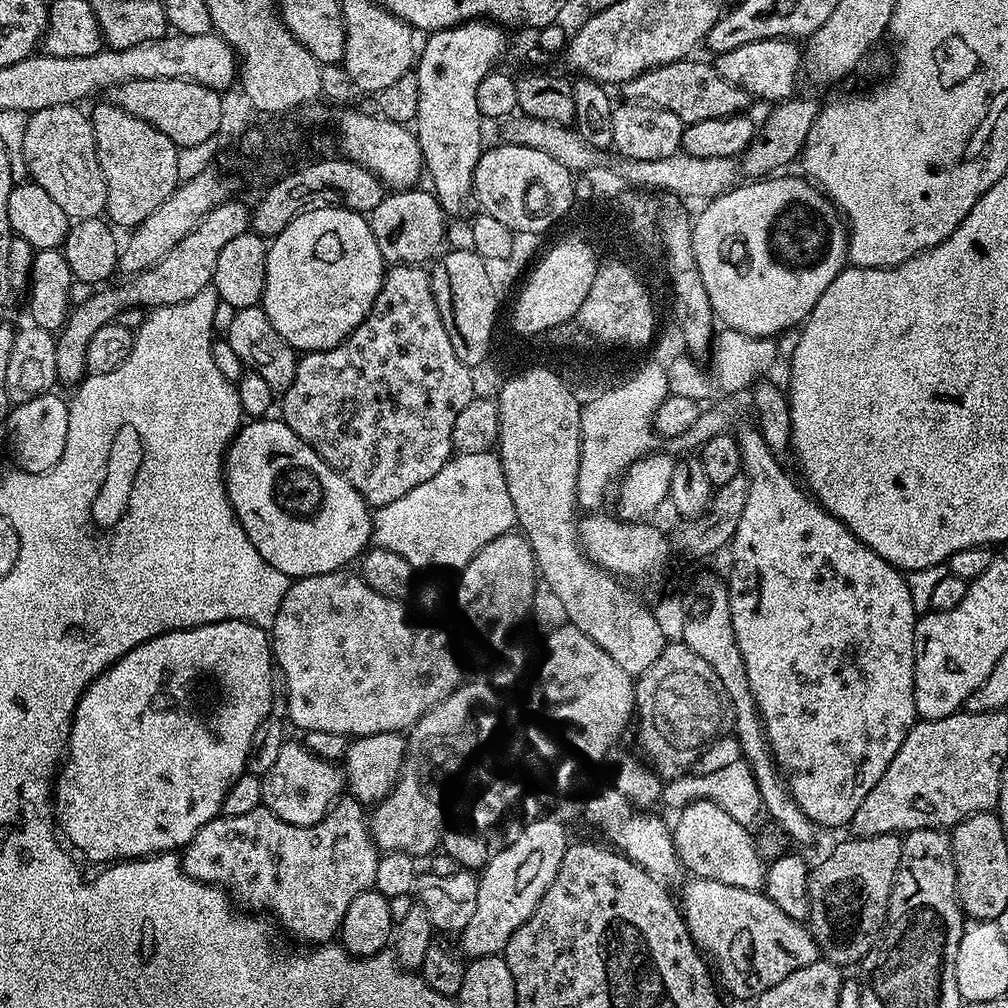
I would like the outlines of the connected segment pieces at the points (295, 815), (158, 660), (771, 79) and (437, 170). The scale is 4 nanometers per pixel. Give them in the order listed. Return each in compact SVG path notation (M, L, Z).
M285 742L278 754L278 762L274 762L270 770L266 770L260 781L261 805L278 818L282 818L282 822L294 826L314 826L328 813L342 792L341 769L333 761L323 760L306 751L298 742Z
M223 620L197 628L163 632L160 636L134 646L134 650L127 652L121 660L115 660L84 691L82 698L76 703L76 713L72 715L72 732L68 736L66 759L54 777L54 820L58 825L59 835L77 853L80 851L86 859L100 864L96 866L111 866L122 860L143 860L162 852L183 849L202 826L221 815L220 807L226 798L226 790L230 790L233 780L245 775L254 730L258 730L260 723L269 719L271 713L268 711L272 708L272 672L274 676L269 633L245 620Z
M788 38L759 40L738 46L738 50L719 53L714 60L716 73L726 82L747 92L749 97L756 99L757 96L760 100L771 102L789 99L797 91L796 75L799 77L802 72L801 49L792 44L795 43Z
M470 20L466 24L459 24L453 28L443 28L440 32L431 33L427 37L428 40L424 44L424 52L419 53L418 59L414 64L414 71L418 78L418 114L414 121L414 131L416 133L416 141L418 146L422 150L422 158L424 159L424 170L427 179L432 179L432 185L430 185L431 191L434 193L436 201L442 206L442 210L449 217L452 216L465 216L465 218L471 217L474 212L474 193L472 187L474 186L474 170L478 166L478 158L482 151L482 143L480 144L480 123L482 123L482 117L478 110L478 82L482 82L482 78L486 78L486 74L493 71L497 67L496 64L500 60L500 55L504 52L504 35L506 35L505 29L499 24L491 22L485 22L484 20Z

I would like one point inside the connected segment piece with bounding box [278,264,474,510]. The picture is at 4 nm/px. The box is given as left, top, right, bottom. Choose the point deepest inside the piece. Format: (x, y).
(379, 408)

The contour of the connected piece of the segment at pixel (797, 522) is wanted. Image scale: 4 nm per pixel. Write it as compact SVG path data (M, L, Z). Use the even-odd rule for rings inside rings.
M759 427L735 429L734 435L740 451L740 466L743 479L746 481L748 493L746 506L742 506L742 518L738 518L736 533L730 545L732 551L732 569L726 575L728 585L728 601L730 614L734 622L734 638L738 642L738 650L742 654L742 662L746 666L746 678L750 682L750 690L754 696L756 709L760 712L760 721L764 726L764 736L768 739L768 748L772 752L773 761L788 787L793 802L802 810L802 814L812 821L813 825L824 828L840 828L851 825L858 806L862 806L862 798L874 790L878 778L886 774L886 766L898 754L906 734L917 723L914 706L914 666L916 651L914 650L914 634L918 614L914 610L914 602L910 602L910 590L905 573L887 564L882 557L874 554L854 535L841 520L824 511L802 488L795 484L784 473L779 464L777 453L766 446L764 436Z

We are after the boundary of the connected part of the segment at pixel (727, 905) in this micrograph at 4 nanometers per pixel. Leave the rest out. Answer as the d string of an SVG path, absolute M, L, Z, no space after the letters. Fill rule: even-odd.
M688 878L680 900L678 896L678 908L693 945L716 963L725 990L740 1000L755 1001L770 986L778 986L782 978L790 978L794 970L815 964L818 959L816 943L807 927L782 914L763 891Z

